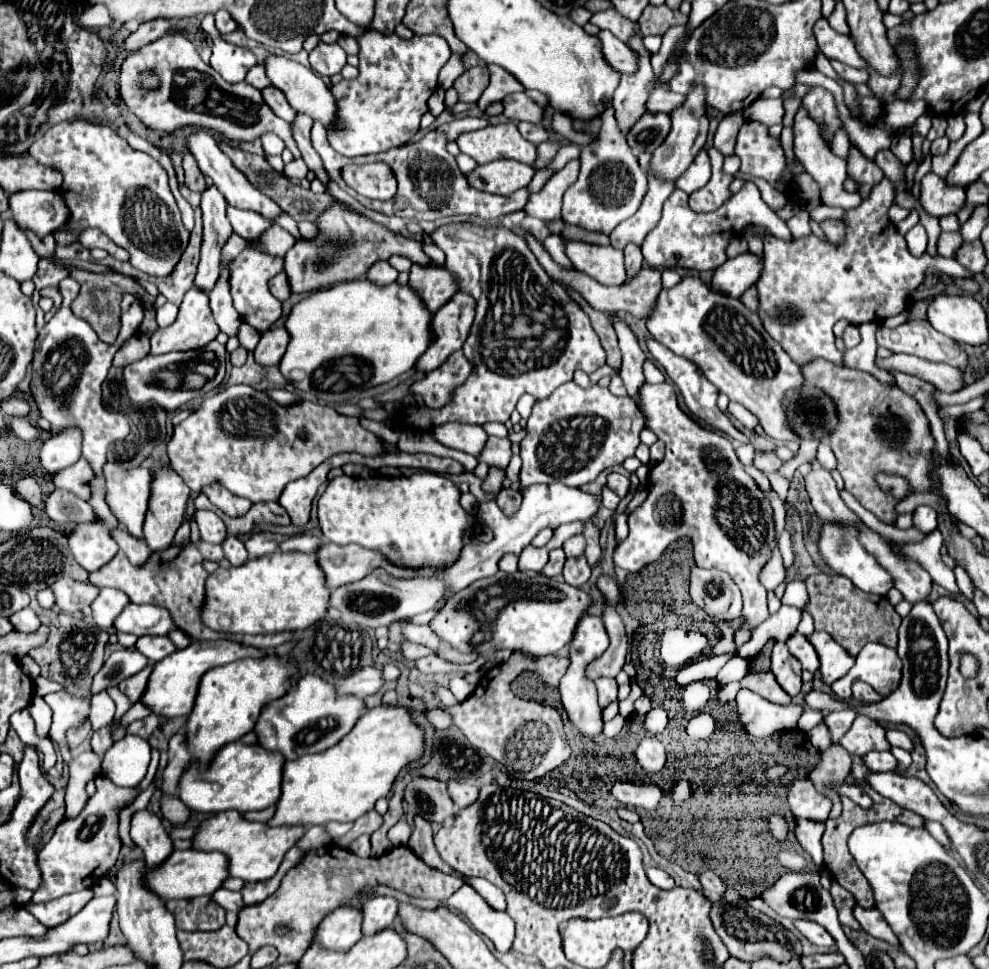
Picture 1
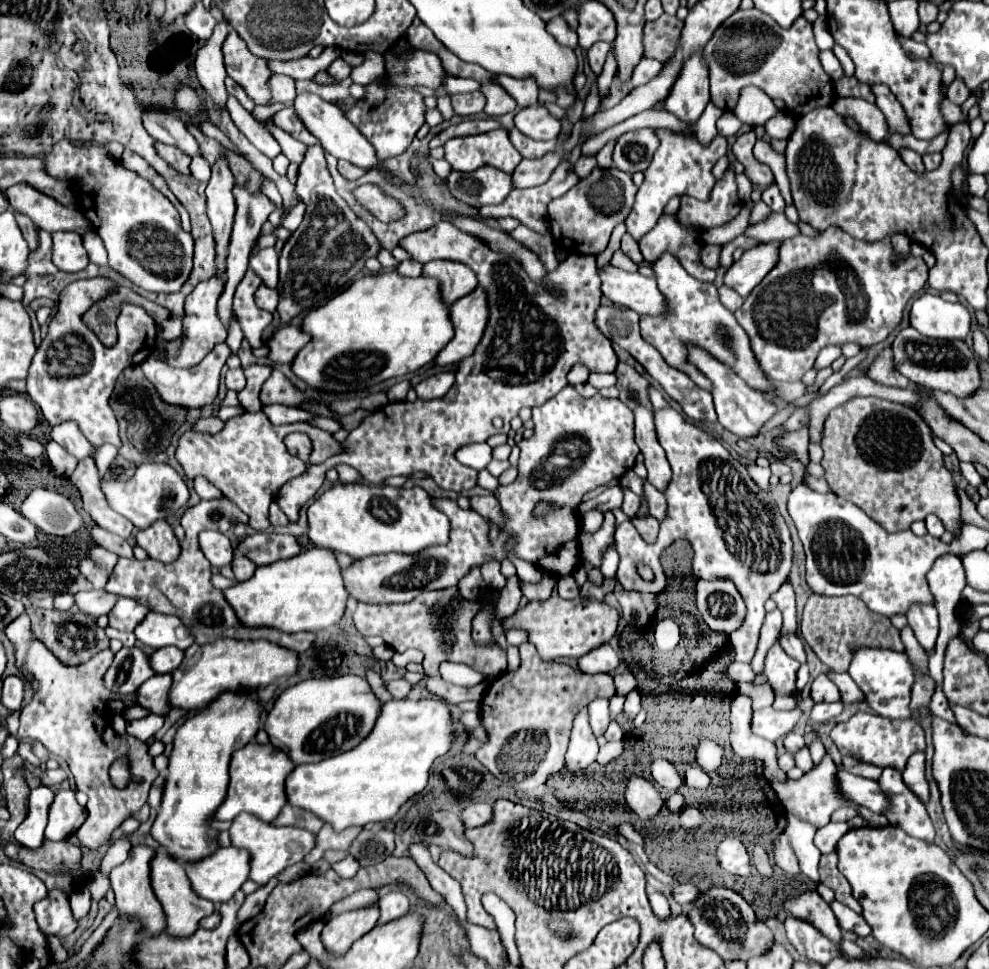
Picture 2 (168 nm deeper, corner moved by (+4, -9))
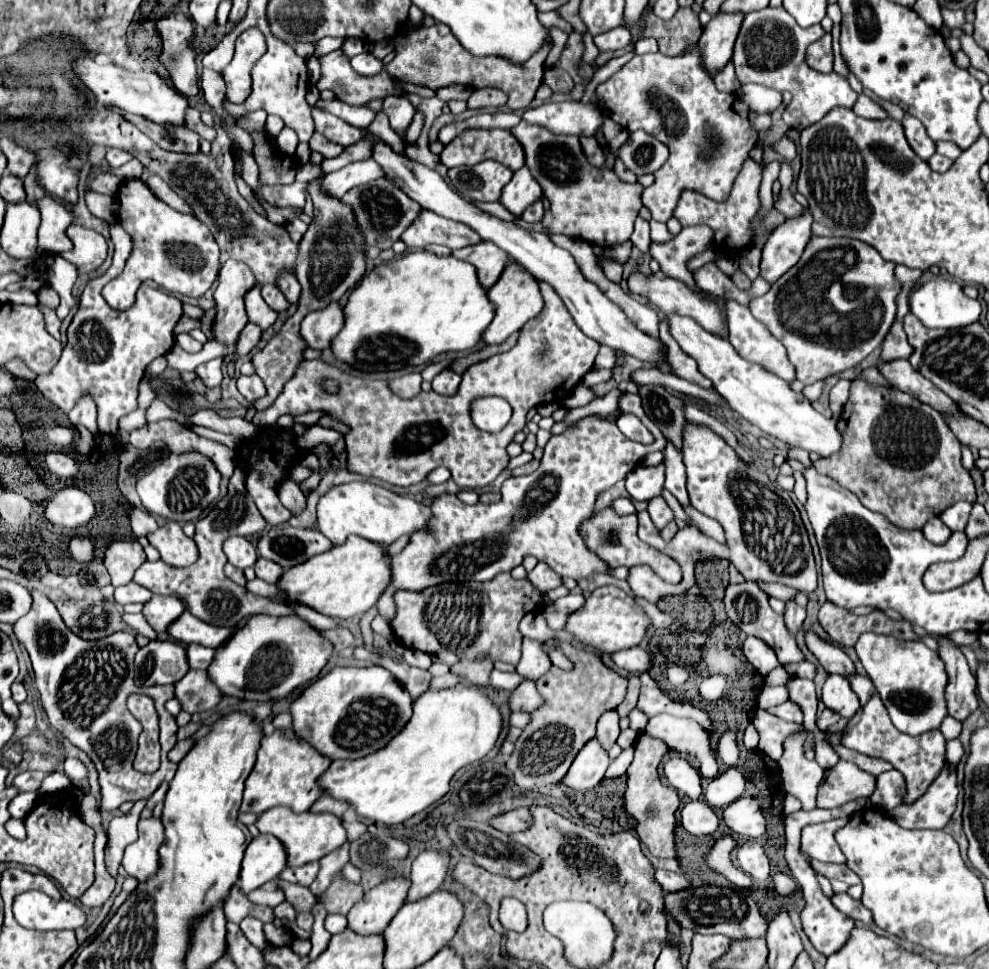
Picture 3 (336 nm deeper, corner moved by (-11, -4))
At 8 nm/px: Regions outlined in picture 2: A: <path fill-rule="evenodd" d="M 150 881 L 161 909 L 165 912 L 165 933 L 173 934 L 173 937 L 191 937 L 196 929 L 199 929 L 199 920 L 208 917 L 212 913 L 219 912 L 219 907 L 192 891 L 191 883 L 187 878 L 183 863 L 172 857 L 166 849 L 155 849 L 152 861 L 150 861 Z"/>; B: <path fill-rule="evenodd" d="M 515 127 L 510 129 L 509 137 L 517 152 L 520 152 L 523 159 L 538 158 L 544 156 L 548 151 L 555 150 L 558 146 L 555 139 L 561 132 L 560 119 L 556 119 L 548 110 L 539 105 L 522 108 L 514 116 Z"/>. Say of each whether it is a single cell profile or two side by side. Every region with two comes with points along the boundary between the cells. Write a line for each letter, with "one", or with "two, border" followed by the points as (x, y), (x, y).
A: one
B: two, border (514, 127), (525, 135), (537, 140), (554, 140)

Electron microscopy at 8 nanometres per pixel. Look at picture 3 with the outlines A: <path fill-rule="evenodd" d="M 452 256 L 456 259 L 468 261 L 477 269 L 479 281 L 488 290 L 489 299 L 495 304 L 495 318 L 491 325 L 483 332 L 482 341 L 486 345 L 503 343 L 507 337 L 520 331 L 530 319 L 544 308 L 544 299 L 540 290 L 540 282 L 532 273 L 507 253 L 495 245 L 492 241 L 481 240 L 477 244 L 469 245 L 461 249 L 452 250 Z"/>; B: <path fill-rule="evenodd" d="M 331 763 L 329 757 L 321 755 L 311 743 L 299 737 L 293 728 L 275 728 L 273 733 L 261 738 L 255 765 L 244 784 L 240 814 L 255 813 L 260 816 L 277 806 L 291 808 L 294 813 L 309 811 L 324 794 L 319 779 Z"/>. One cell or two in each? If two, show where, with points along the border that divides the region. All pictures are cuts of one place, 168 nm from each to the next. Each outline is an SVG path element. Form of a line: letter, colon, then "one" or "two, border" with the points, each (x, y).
A: two, border (513, 262), (500, 273), (488, 290)
B: one

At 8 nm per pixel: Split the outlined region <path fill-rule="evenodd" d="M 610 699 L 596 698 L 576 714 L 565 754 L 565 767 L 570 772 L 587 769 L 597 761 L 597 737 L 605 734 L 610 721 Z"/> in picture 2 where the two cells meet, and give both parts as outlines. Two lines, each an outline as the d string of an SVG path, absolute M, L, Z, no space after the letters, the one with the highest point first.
M596 698L588 705L589 725L592 727L594 737L600 737L605 734L610 721L610 699Z
M584 707L576 714L565 754L565 767L570 772L587 769L597 761L599 751L597 737L589 725L588 708Z

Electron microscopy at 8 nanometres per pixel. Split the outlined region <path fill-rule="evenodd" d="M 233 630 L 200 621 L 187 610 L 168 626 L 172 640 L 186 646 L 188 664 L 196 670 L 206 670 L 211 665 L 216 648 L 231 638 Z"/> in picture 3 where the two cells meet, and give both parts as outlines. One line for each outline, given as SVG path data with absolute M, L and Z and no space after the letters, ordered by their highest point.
M187 610L168 626L168 634L179 644L184 646L196 644L210 648L217 648L226 643L231 638L233 630L234 628L210 625L200 621Z
M186 645L187 660L191 669L206 670L216 655L216 648L204 647L203 645Z

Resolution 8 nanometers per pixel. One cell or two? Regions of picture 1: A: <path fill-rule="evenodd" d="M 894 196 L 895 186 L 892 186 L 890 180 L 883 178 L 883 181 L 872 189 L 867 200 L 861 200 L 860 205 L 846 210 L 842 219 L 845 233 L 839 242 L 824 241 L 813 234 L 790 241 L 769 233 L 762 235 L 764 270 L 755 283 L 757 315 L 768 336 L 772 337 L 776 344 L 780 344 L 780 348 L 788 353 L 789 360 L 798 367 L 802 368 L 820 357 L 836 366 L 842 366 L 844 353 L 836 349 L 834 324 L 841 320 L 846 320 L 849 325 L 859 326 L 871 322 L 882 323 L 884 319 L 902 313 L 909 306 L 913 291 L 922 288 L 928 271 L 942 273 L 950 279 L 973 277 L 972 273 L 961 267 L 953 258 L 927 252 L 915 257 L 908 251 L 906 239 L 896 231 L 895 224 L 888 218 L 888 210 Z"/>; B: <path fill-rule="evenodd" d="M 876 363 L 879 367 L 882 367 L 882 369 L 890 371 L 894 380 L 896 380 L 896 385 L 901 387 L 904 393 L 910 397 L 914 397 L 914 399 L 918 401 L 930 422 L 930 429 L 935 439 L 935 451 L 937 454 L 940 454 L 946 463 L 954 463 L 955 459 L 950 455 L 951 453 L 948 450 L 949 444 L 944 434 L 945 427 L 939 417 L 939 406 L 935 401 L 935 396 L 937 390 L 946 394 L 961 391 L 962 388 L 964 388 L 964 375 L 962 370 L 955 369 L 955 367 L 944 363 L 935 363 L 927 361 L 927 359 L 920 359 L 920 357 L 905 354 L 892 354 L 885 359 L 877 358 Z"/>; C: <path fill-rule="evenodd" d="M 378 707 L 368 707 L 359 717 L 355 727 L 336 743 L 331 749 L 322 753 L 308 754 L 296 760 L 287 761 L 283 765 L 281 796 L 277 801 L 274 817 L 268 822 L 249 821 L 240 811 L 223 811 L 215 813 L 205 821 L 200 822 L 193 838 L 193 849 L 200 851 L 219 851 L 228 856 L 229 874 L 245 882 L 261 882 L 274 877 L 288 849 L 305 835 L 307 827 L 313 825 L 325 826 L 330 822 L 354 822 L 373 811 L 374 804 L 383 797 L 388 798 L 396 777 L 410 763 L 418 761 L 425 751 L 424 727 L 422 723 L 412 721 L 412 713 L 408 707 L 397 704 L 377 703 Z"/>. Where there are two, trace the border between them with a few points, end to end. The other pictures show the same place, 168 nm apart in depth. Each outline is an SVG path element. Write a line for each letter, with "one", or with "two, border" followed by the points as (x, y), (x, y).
A: one
B: two, border (890, 371), (897, 369), (912, 374), (925, 380), (936, 390)
C: two, border (266, 823), (271, 825), (300, 824), (306, 827)

